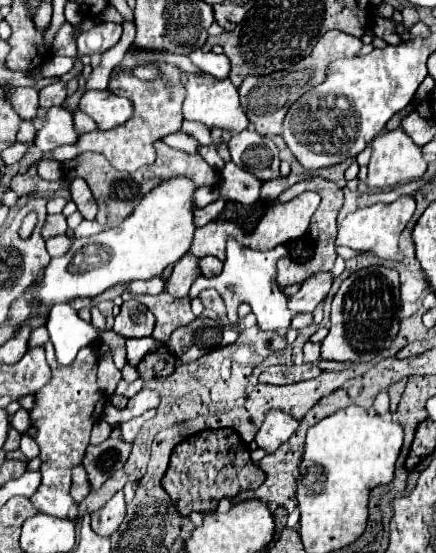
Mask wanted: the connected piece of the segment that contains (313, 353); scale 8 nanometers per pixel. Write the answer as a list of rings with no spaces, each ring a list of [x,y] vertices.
[[[308,341],[304,345],[304,363],[316,363],[320,357],[320,343]]]

